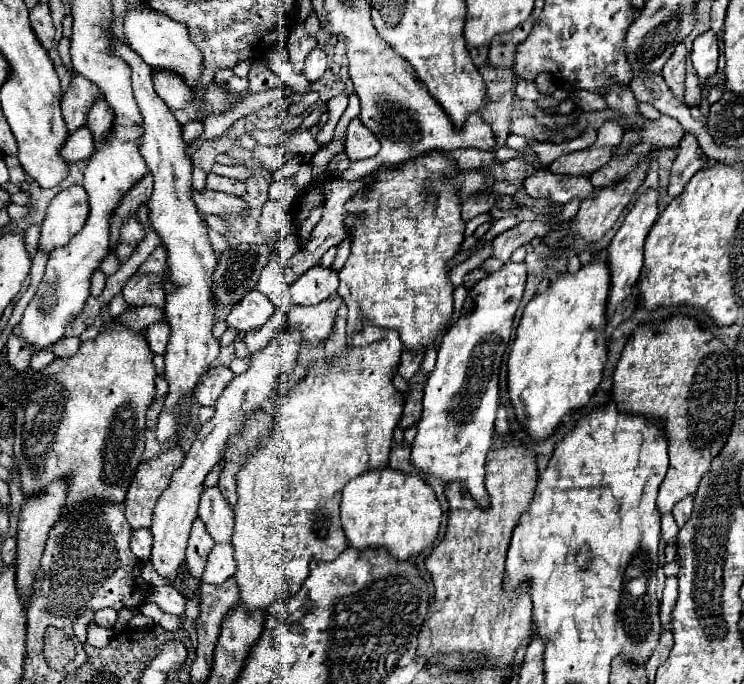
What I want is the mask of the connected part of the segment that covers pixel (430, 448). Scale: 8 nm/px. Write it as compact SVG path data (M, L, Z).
M506 263L500 271L474 285L470 291L474 311L458 319L438 349L436 367L424 389L422 419L416 425L418 433L412 443L410 461L418 471L440 477L444 483L464 481L482 509L488 509L484 467L498 409L498 375L524 285L526 263Z

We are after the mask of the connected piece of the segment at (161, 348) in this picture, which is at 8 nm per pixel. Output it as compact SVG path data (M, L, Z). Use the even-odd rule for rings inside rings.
M164 321L164 323L154 323L154 325L150 325L150 327L146 329L148 345L150 345L150 349L152 349L156 355L164 355L164 353L166 353L166 345L168 345L168 341L166 341L166 329L170 329L166 321Z

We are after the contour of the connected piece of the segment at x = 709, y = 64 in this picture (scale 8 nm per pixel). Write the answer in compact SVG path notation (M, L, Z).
M708 29L706 33L702 33L694 39L690 57L692 57L694 69L698 71L700 85L703 85L700 105L706 105L710 109L706 86L708 85L708 77L718 71L718 39L716 39L716 33L712 29Z

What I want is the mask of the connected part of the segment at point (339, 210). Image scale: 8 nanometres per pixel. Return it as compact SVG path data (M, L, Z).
M330 179L330 181L326 181L324 183L324 209L322 209L322 219L318 221L318 225L312 229L312 233L310 233L310 239L300 247L300 251L298 253L294 253L288 261L286 261L286 265L282 267L282 275L284 275L284 283L286 285L292 285L298 277L302 277L310 267L314 267L316 263L318 263L318 259L330 249L330 247L334 247L334 245L338 245L344 237L348 237L348 229L344 227L344 217L346 217L346 201L354 195L354 193L358 193L362 187L364 187L366 183L362 183L362 179L358 179L358 181L344 181L344 179Z

